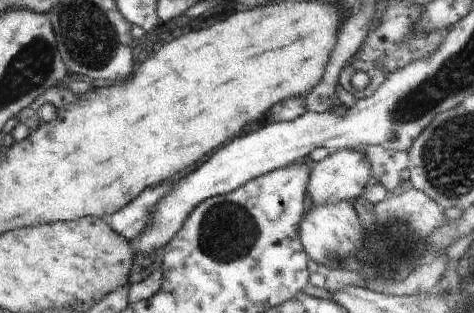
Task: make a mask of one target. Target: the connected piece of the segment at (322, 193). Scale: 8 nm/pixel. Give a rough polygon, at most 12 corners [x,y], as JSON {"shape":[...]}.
{"shape":[[360,150],[312,163],[312,207],[353,201],[372,180]]}

